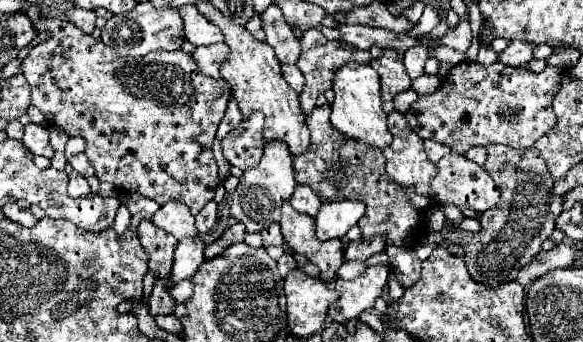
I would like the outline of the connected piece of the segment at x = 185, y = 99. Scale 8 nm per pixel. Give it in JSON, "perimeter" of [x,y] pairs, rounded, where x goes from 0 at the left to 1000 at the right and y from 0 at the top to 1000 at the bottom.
{"perimeter":[[[69,47],[58,64],[58,88],[62,105],[82,99],[82,111],[55,135],[34,193],[55,257],[55,304],[89,368],[106,374],[117,398],[144,404],[144,450],[158,474],[168,526],[189,532],[199,556],[240,561],[271,596],[309,585],[329,626],[340,626],[367,579],[367,556],[377,538],[364,415],[384,345],[388,304],[398,287],[391,240],[384,240],[384,228],[357,228],[336,205],[329,164],[312,146],[268,146],[240,170],[213,170],[127,70],[82,47]]]}

